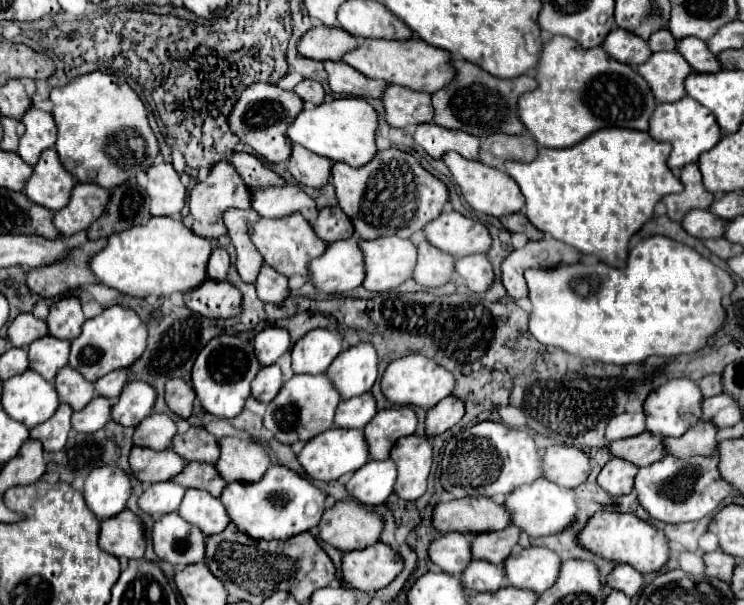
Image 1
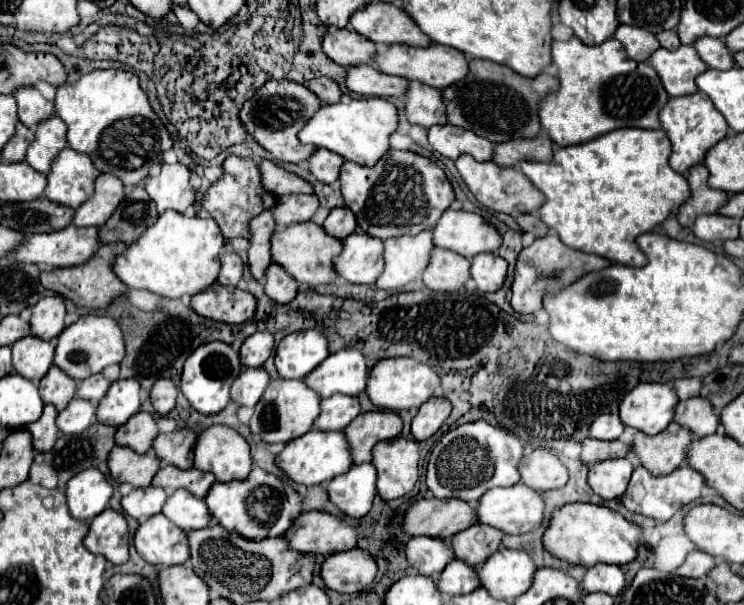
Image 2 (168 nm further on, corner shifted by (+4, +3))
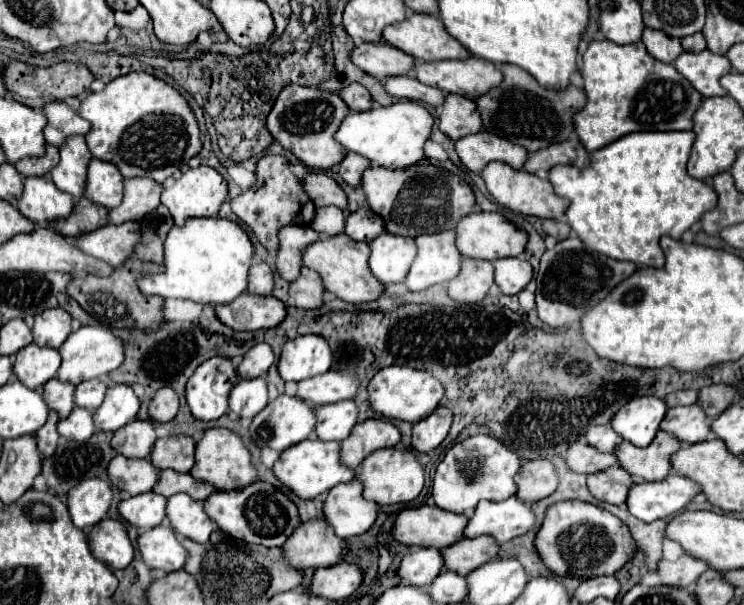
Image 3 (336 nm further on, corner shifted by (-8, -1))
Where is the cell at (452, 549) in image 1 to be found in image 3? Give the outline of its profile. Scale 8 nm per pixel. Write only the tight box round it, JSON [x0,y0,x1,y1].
[398,547,444,587]

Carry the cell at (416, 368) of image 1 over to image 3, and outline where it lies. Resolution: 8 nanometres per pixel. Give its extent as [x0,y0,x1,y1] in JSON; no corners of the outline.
[368,365,444,423]

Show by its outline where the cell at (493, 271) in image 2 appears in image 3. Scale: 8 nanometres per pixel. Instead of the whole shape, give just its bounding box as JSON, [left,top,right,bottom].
[494,259,532,295]

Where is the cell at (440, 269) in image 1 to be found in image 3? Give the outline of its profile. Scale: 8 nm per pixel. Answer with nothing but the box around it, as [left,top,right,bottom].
[448,259,494,303]

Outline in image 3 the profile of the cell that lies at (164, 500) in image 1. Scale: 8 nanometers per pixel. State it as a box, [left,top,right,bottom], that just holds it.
[118,493,166,531]

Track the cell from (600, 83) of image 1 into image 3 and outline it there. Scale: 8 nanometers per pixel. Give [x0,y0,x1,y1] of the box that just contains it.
[574,41,702,153]

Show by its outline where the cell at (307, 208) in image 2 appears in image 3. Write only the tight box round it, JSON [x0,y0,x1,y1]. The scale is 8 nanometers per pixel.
[310,205,344,237]

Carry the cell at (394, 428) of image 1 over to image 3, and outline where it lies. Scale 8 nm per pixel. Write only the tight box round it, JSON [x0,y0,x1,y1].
[340,419,400,469]

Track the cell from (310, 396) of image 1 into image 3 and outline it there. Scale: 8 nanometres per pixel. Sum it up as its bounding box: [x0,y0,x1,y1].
[250,393,316,451]

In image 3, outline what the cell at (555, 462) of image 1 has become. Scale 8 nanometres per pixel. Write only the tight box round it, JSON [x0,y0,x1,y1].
[518,459,558,501]

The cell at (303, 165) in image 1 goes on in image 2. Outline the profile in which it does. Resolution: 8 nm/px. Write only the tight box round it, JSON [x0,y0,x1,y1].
[310,149,344,183]

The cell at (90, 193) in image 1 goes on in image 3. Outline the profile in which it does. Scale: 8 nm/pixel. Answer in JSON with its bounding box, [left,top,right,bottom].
[108,177,162,225]

